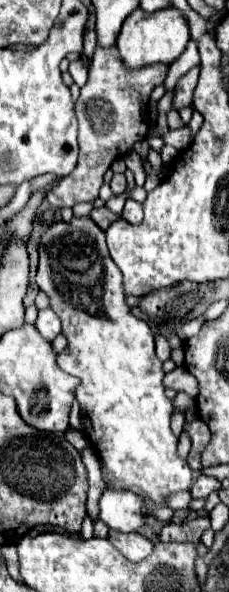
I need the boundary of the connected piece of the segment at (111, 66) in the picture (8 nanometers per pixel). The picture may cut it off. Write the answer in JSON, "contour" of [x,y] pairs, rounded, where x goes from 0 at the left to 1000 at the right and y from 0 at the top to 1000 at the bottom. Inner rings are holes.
{"contour":[[[419,78],[384,115],[384,139],[349,152],[349,166],[332,169],[332,196],[349,209],[341,280],[323,284],[314,294],[262,301],[245,314],[210,318],[201,338],[236,351],[288,351],[288,348],[314,351],[341,341],[410,341],[428,334],[445,301],[480,284],[480,277],[524,264],[524,257],[568,257],[585,240],[638,233],[646,166],[655,155],[725,135],[725,125],[734,125],[725,108],[664,108],[638,118],[620,115],[550,118],[507,78],[480,81]]]}

